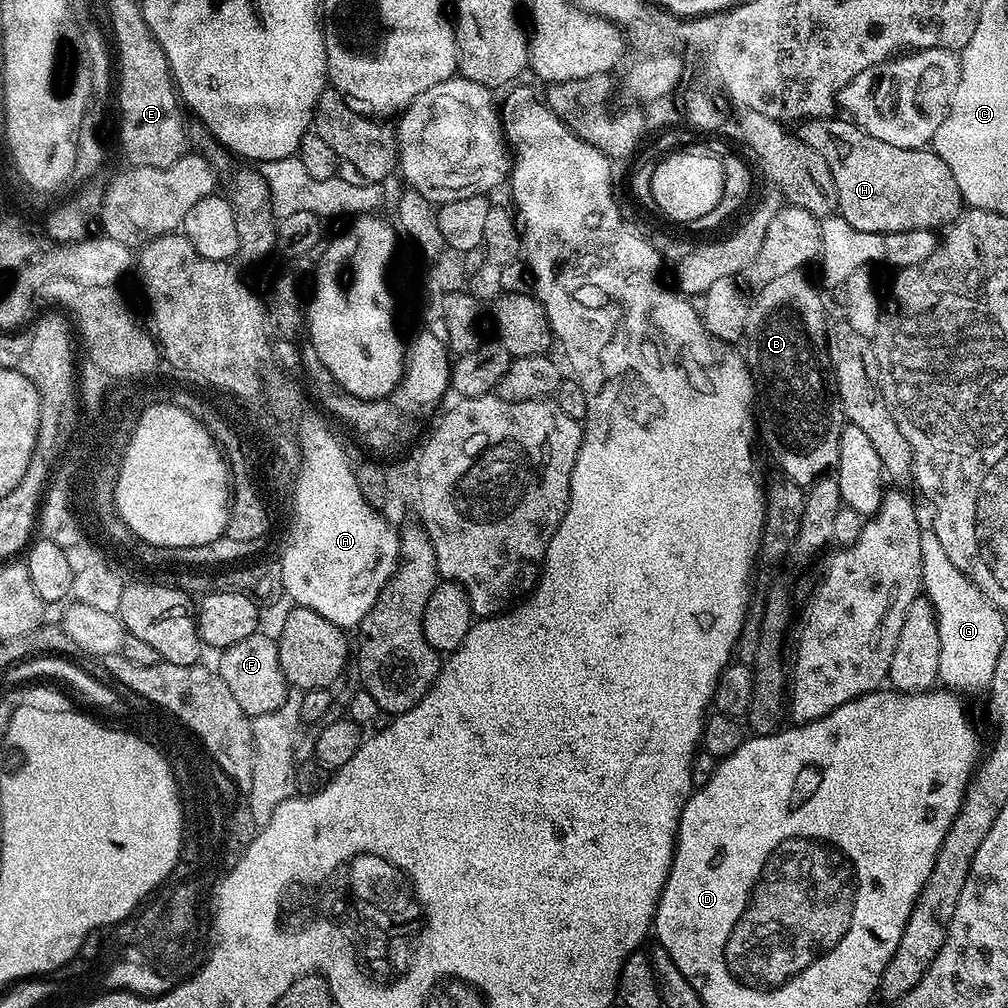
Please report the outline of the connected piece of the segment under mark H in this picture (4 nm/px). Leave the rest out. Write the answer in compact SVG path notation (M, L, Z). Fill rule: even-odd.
M825 118L822 120L805 120L799 125L798 135L806 146L818 150L834 174L836 187L836 206L838 215L850 226L860 231L894 232L908 230L944 230L956 223L962 215L966 201L950 174L950 166L942 162L937 152L928 148L899 148L882 142L853 124L847 118Z

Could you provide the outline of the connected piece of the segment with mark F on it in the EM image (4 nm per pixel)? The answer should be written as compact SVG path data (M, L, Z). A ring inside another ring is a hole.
M257 630L254 634L242 638L242 642L236 642L234 646L223 649L219 656L218 674L222 682L230 686L230 694L234 694L238 706L242 706L249 718L276 712L283 706L290 685L284 677L284 666L280 663L279 643L271 635Z

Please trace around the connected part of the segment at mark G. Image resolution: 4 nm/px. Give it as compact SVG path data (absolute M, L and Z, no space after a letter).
M931 530L920 533L920 583L923 595L931 604L938 622L939 683L957 694L983 693L994 674L994 662L1006 642L1004 616L984 597L984 588L972 581L942 550L938 534Z

